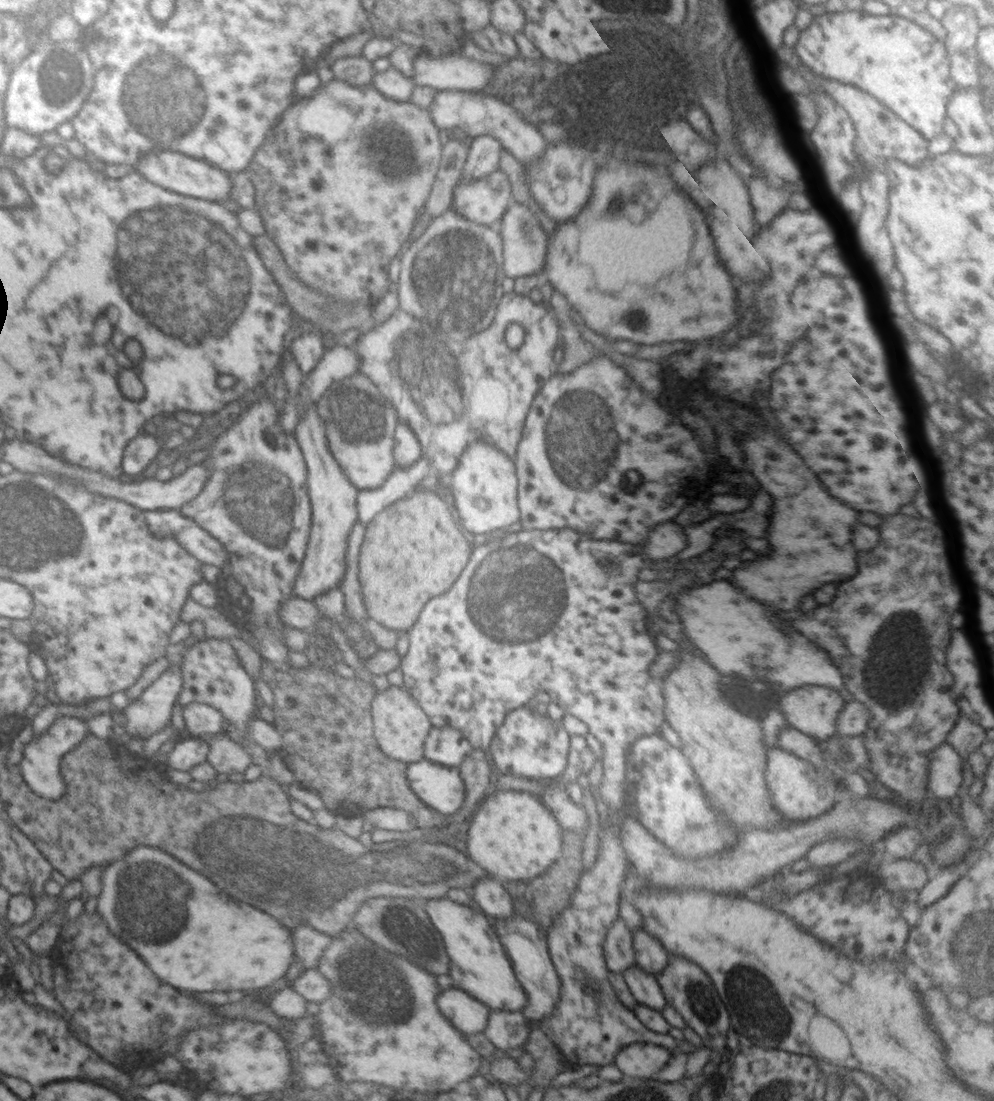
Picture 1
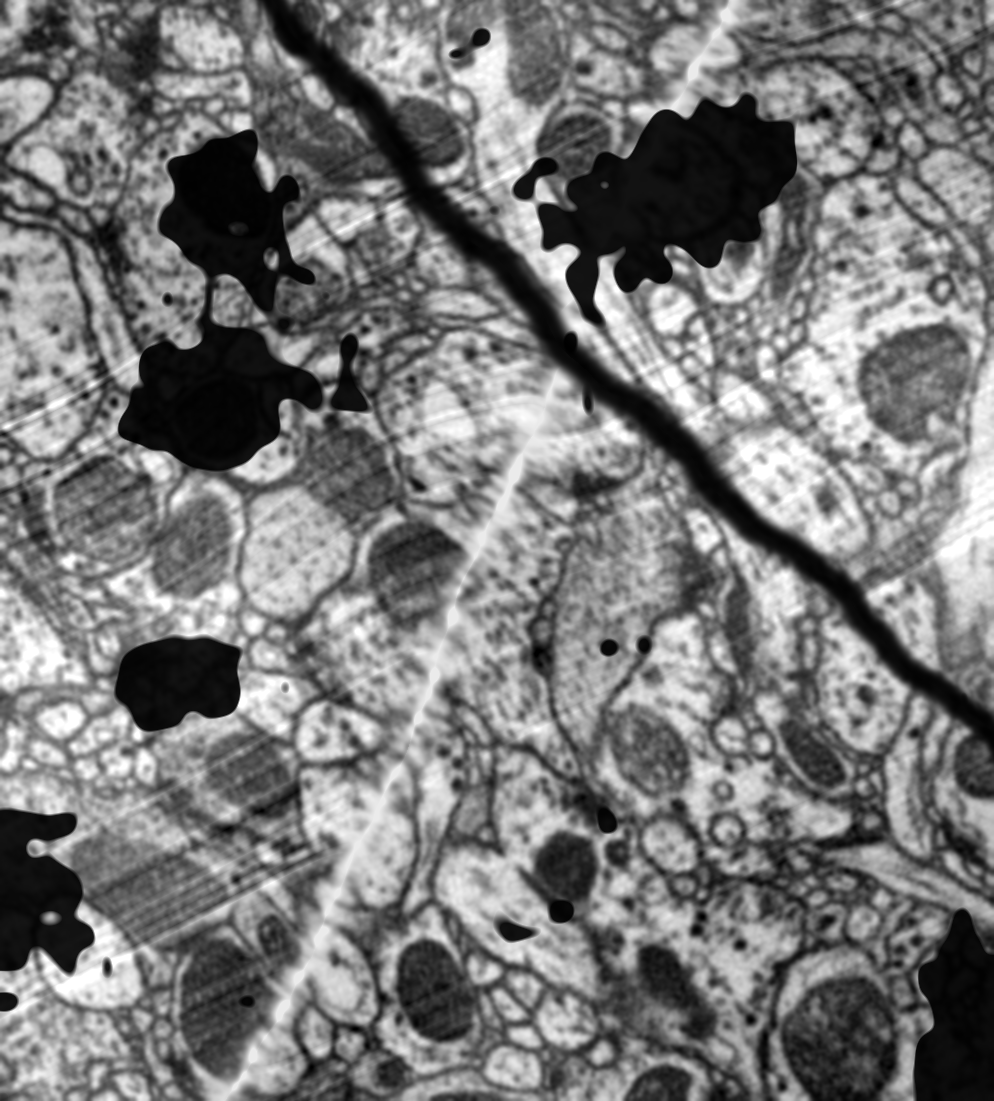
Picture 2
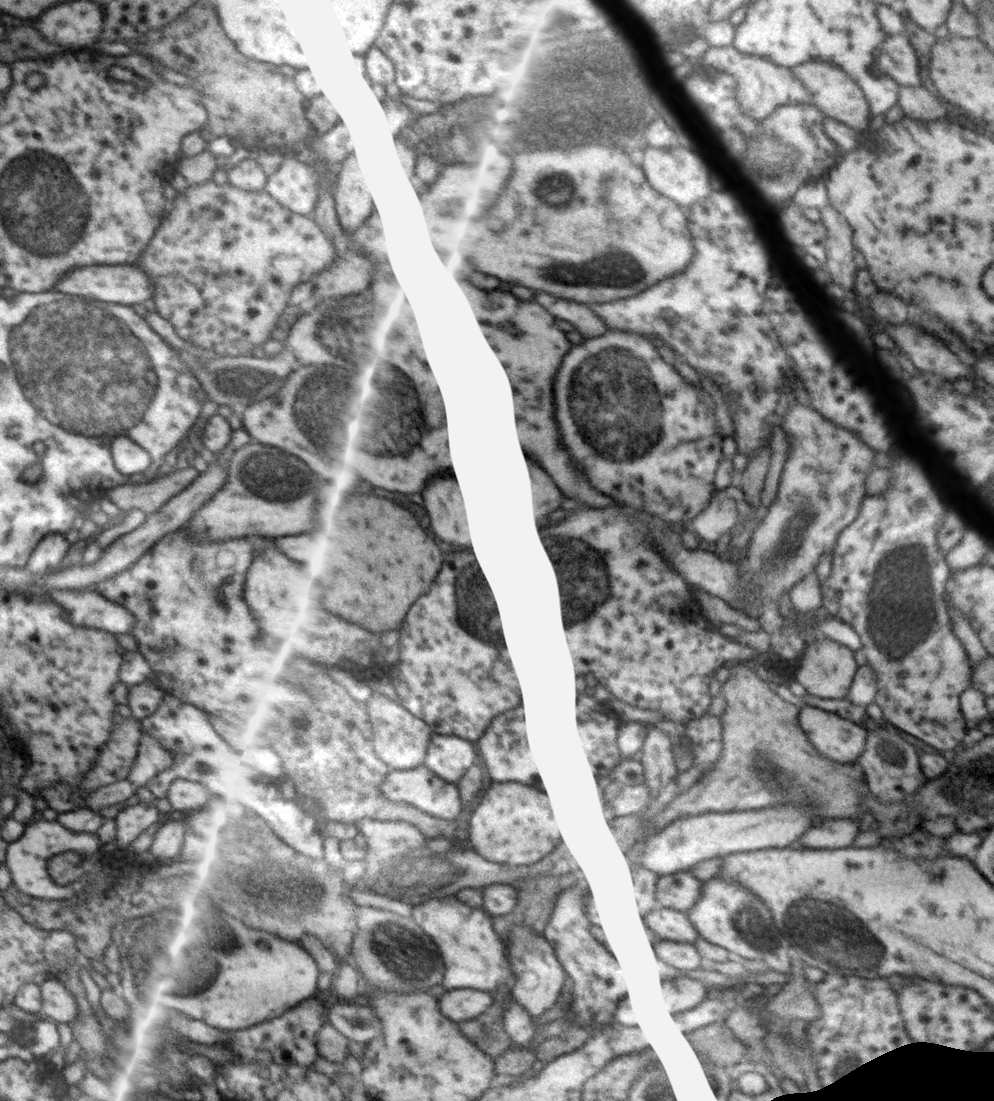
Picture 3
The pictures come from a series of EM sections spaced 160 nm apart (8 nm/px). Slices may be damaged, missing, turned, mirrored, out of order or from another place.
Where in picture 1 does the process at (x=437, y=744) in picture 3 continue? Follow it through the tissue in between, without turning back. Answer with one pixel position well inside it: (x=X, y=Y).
(x=443, y=745)

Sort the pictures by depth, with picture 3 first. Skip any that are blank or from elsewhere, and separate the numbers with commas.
3, 1, 2

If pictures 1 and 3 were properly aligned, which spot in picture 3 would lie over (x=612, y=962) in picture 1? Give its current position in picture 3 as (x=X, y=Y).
(x=648, y=913)

